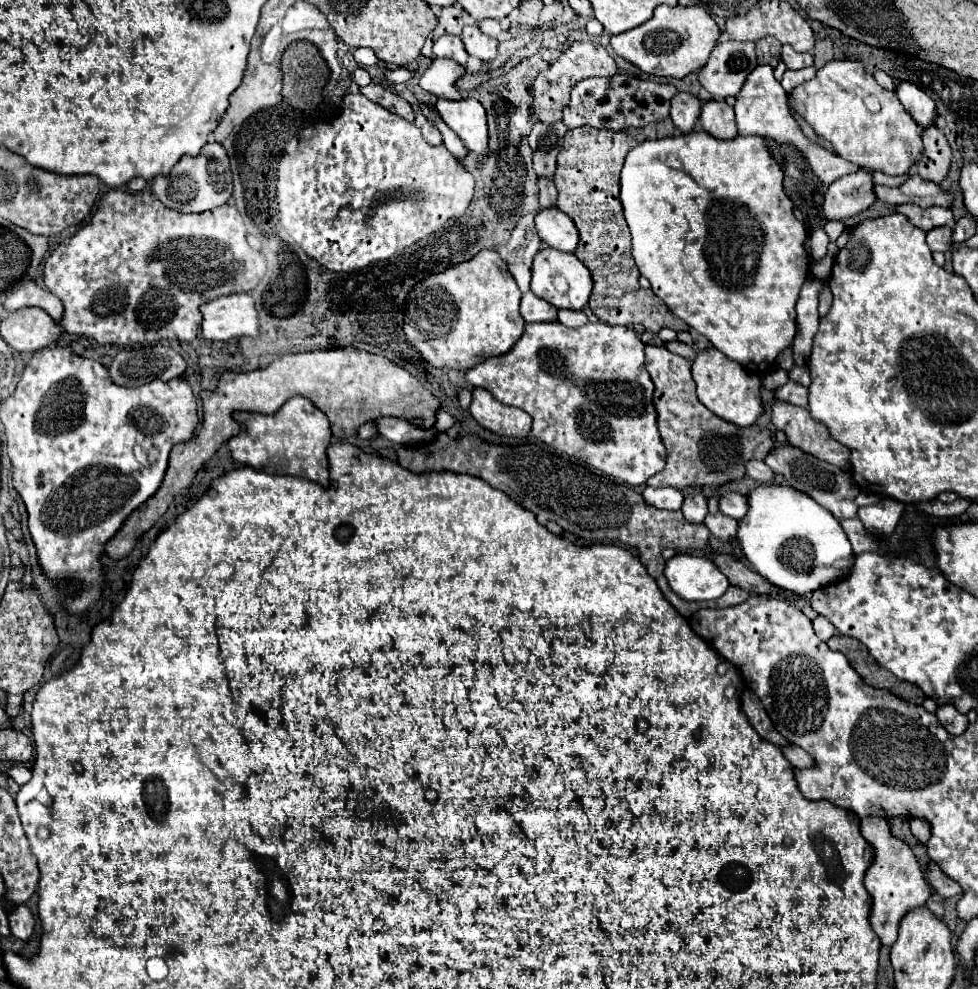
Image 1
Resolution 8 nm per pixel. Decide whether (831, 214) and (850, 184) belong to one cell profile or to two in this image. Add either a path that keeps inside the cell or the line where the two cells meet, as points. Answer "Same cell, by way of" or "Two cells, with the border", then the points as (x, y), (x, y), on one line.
Same cell, by way of (834, 211), (837, 191)

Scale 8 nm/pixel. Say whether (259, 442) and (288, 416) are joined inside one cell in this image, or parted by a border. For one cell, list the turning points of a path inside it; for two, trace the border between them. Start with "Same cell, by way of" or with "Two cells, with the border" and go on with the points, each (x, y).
Same cell, by way of (276, 432)

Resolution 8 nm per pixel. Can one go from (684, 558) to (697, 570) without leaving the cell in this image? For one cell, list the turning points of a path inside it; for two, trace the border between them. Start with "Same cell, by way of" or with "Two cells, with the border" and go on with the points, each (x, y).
Same cell, by way of (691, 565)

